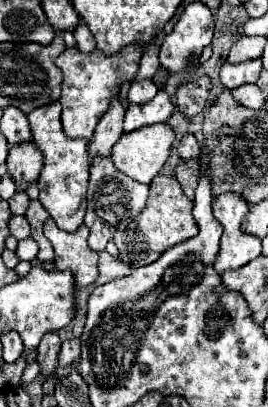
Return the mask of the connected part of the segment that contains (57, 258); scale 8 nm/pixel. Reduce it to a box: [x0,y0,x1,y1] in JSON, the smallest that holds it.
[44,218,98,288]

